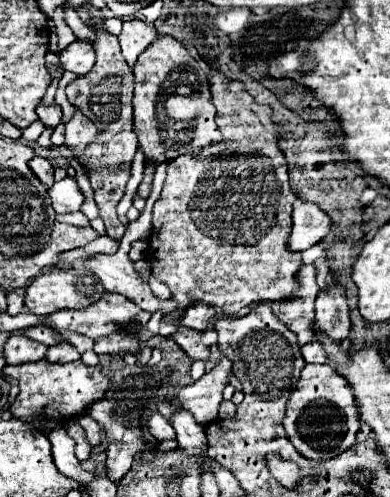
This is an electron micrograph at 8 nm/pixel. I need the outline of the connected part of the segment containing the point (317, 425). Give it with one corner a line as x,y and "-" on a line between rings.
307,363
299,375
297,391
289,397
287,415
283,419
289,441
307,459
331,459
355,445
359,431
359,409
353,399
351,385
327,363

